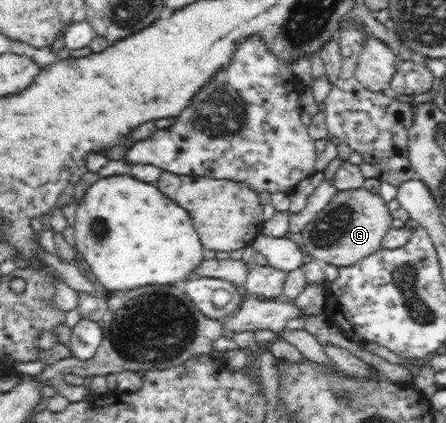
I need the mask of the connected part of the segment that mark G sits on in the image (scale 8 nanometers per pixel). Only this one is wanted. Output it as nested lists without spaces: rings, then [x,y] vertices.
[[[367,189],[338,191],[332,204],[317,214],[314,221],[302,229],[302,242],[308,256],[314,261],[337,267],[350,267],[360,263],[381,249],[383,236],[391,229],[393,218],[380,195]]]

